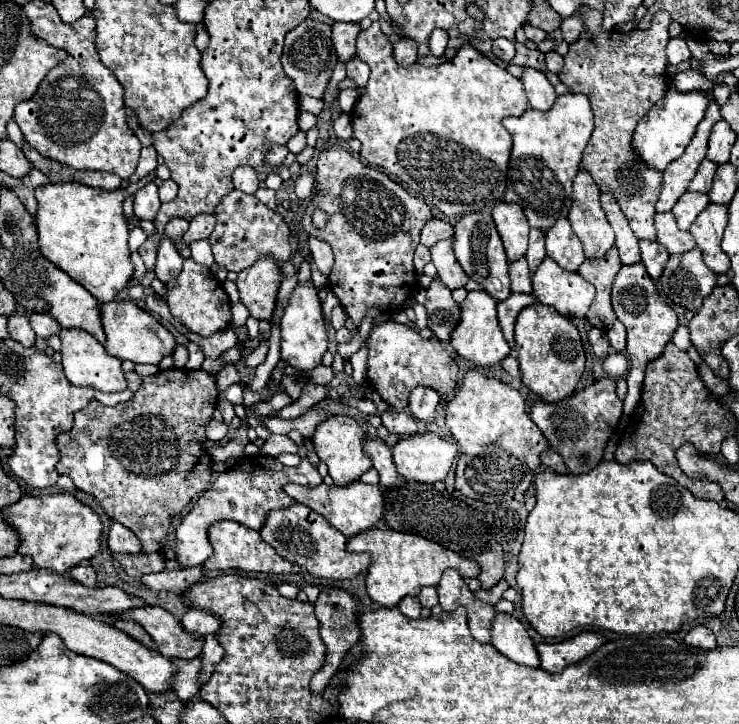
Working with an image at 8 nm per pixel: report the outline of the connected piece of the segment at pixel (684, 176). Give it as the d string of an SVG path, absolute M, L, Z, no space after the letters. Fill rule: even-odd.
M706 92L706 96L708 96L710 104L706 108L706 114L704 114L702 122L696 128L696 134L692 136L684 154L678 160L674 160L672 164L668 164L668 168L662 172L664 180L662 180L660 198L656 202L658 212L672 210L672 206L678 202L678 198L686 192L686 188L688 188L690 180L694 178L700 162L706 158L710 128L720 120L720 112L718 112L720 108L718 108L718 102L714 98L714 94Z

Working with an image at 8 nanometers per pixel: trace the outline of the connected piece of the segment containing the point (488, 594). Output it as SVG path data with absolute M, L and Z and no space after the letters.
M500 580L500 584L496 584L494 588L490 590L478 590L476 592L476 598L480 598L482 602L490 604L490 606L496 606L500 600L502 600L502 594L508 590L508 582L506 580Z

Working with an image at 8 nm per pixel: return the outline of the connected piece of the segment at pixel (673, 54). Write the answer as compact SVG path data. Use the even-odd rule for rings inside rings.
M672 38L666 50L668 50L668 62L670 64L680 64L684 60L690 60L690 56L692 56L688 46L684 44L684 38Z

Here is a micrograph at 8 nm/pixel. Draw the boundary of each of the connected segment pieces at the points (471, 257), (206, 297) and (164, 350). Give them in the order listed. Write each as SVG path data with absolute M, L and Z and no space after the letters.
M476 212L476 214L462 216L454 226L454 236L456 236L454 254L460 266L464 268L464 272L496 300L508 298L508 294L512 294L510 276L508 276L508 258L502 248L502 240L496 232L496 226L492 224L490 212Z
M192 258L184 260L182 272L168 284L166 302L170 306L172 316L198 336L212 336L214 332L228 328L232 322L230 300L222 288L222 282L210 272L210 268L196 264Z
M114 300L108 304L100 304L102 310L102 324L106 332L106 350L120 358L132 360L134 364L160 364L164 356L170 356L176 348L174 336L146 310L138 308L132 300Z

